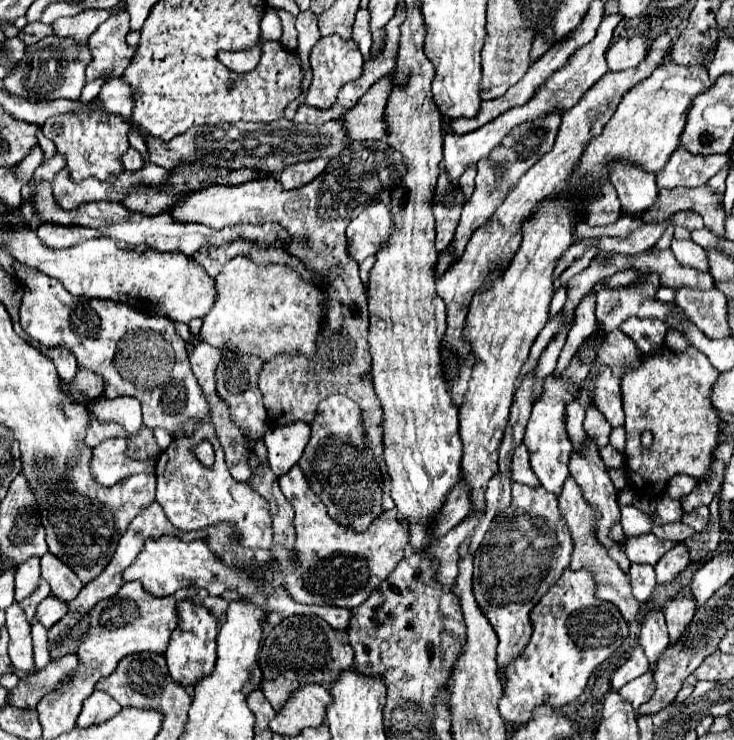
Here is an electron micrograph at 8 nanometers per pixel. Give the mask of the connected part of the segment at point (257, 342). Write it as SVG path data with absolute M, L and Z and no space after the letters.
M238 255L228 261L216 277L216 289L218 299L210 313L204 317L202 327L202 337L206 343L218 349L234 351L236 355L258 355L264 361L270 361L280 353L288 353L292 357L304 355L308 359L316 357L316 337L322 333L322 321L326 313L326 293L302 281L294 269L282 265L258 267L250 259Z

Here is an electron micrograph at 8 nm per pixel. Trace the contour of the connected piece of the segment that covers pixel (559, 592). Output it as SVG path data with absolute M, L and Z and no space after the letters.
M564 569L556 585L538 601L530 619L534 623L532 639L522 657L506 669L508 683L500 699L500 715L510 723L526 723L546 695L554 707L572 703L582 695L596 667L612 657L628 637L626 619L614 603L596 597L594 575L588 569Z

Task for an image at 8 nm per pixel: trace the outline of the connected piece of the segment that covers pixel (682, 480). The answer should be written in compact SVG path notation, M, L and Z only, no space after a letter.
M674 475L674 479L670 479L666 491L668 491L668 495L672 499L682 499L682 497L686 497L694 489L696 483L698 481L694 477L690 477L690 475Z

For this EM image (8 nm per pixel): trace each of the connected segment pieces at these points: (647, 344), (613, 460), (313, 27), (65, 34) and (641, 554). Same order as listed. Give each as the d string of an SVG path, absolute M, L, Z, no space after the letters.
M626 319L620 329L634 339L642 355L654 355L664 347L666 327L658 319Z
M606 445L600 451L602 451L602 459L608 465L608 469L622 469L624 467L624 455L622 455L622 451L614 449L612 445Z
M310 10L300 12L296 17L296 29L298 31L298 59L302 63L304 69L304 81L302 81L302 95L296 99L298 103L304 101L308 87L310 87L310 47L314 47L314 43L320 39L320 31L318 31L318 17Z
M118 3L118 7L110 9L110 11L102 11L102 9L86 9L78 15L72 17L60 17L52 23L52 35L60 37L60 39L72 39L76 43L86 43L86 39L96 31L98 23L106 21L110 17L110 13L114 11L122 11L124 5Z
M646 533L638 539L628 539L626 541L626 555L632 563L650 563L656 565L658 559L672 549L676 543L672 541L658 541L654 533Z

